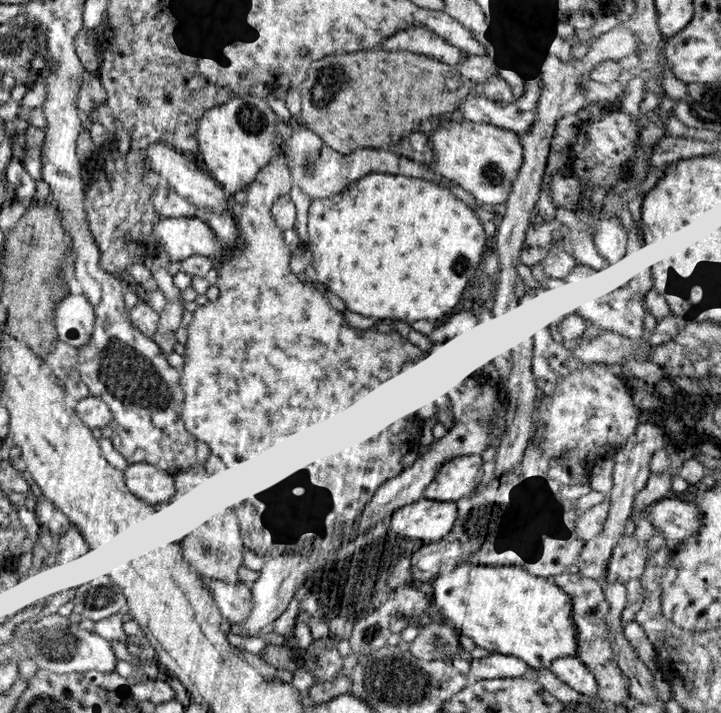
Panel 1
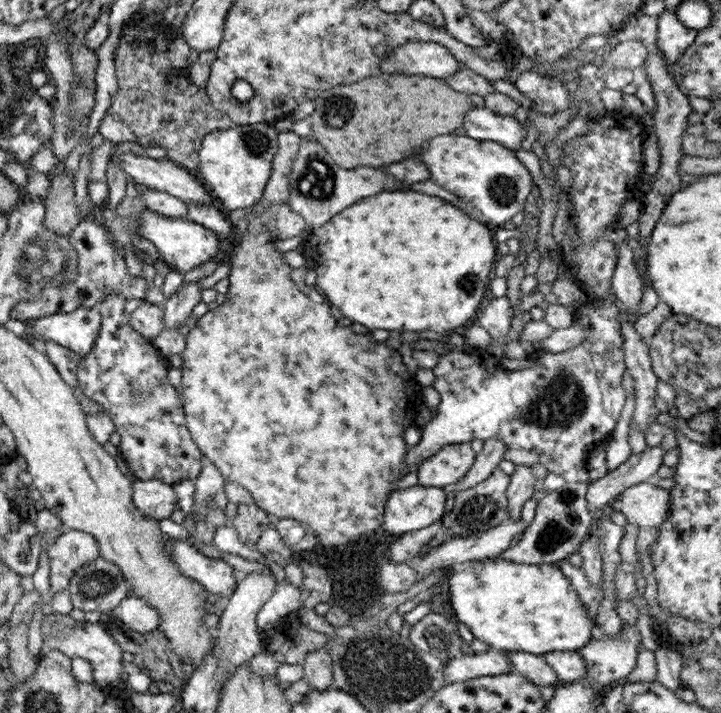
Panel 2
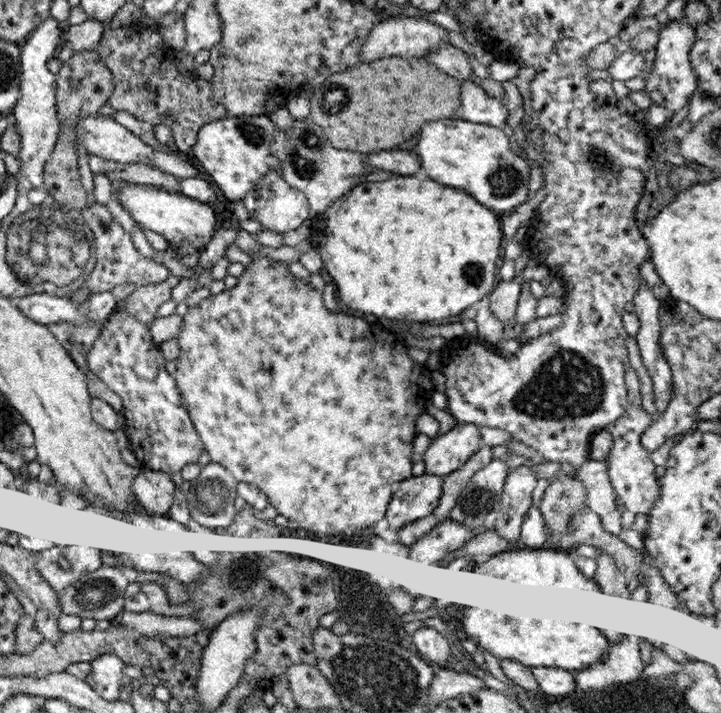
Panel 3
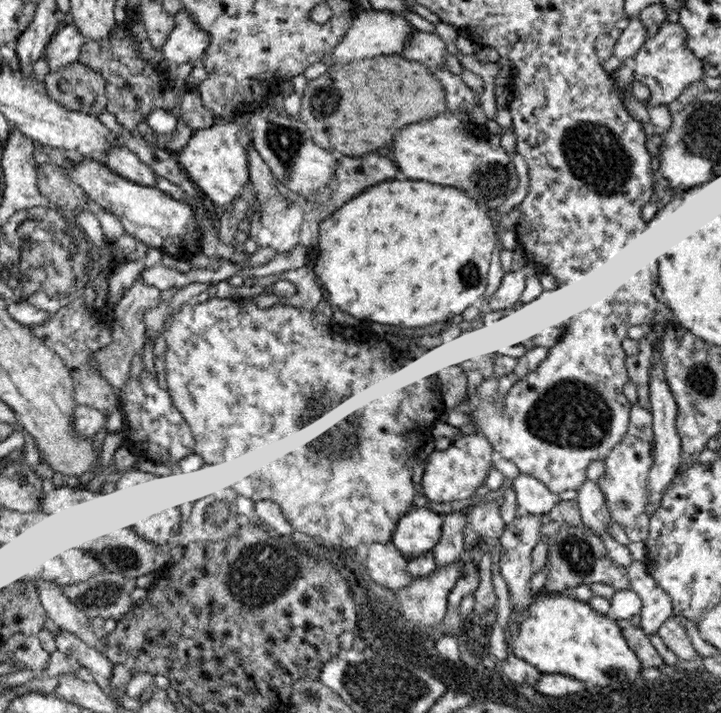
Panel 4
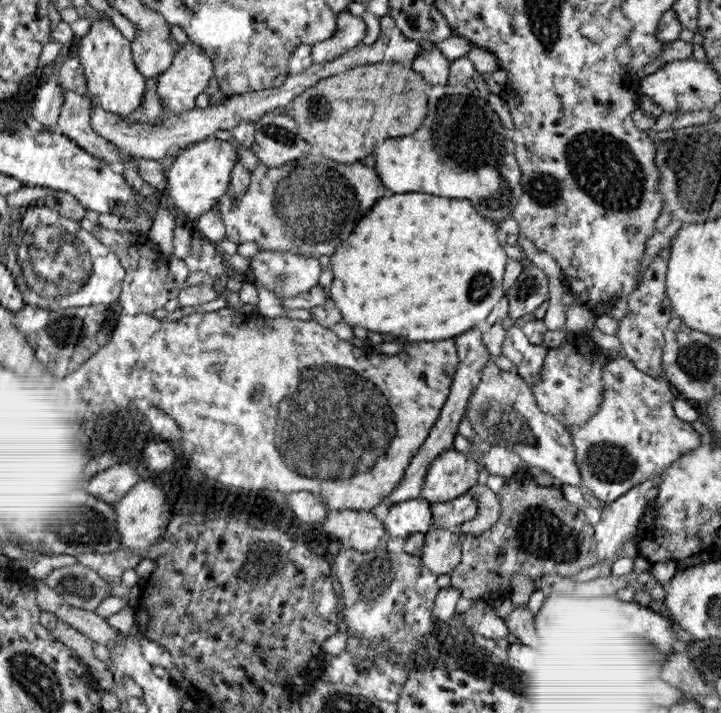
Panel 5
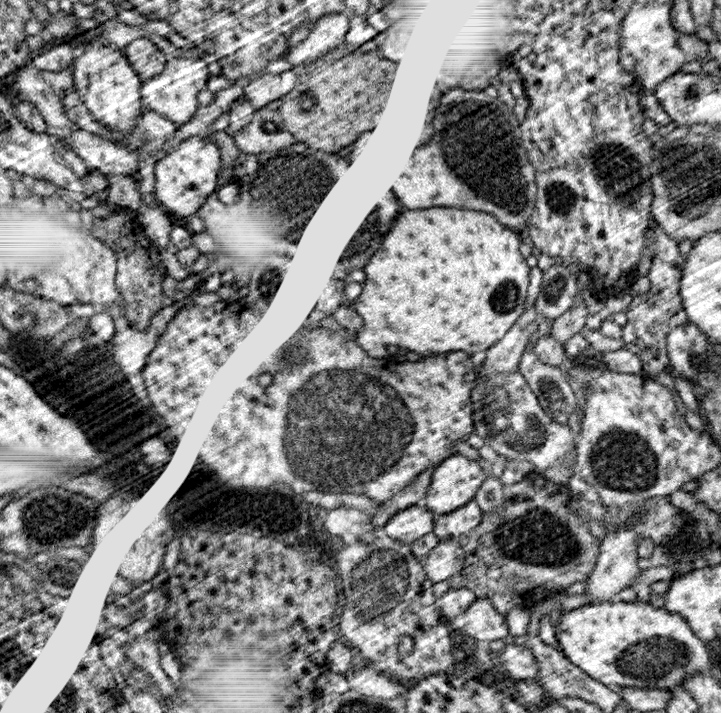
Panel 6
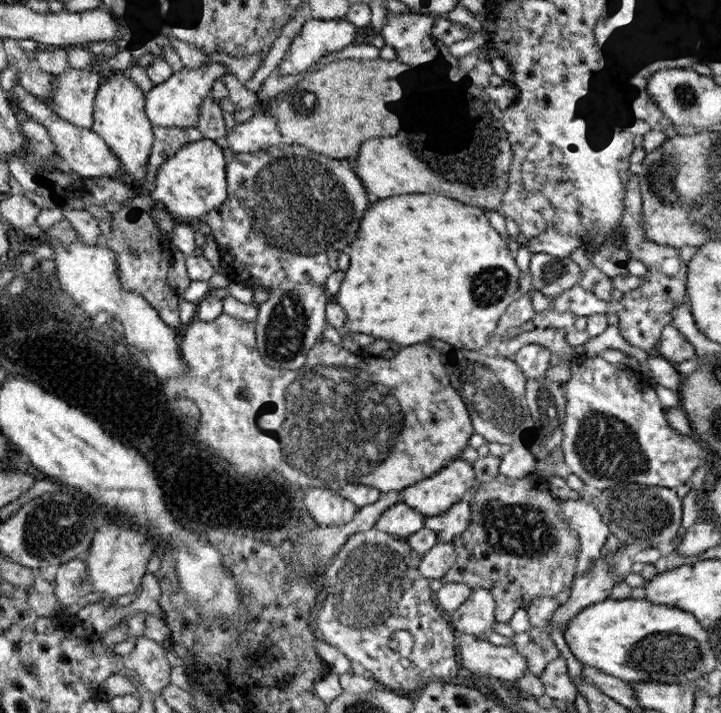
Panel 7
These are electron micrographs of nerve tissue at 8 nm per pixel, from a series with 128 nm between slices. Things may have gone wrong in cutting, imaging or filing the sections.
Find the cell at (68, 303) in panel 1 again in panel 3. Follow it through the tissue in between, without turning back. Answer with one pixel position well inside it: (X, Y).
(39, 307)

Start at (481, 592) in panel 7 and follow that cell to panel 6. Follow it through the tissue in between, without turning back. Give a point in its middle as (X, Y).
(480, 623)

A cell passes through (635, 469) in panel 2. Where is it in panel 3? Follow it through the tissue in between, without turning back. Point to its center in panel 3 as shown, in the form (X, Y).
(706, 356)

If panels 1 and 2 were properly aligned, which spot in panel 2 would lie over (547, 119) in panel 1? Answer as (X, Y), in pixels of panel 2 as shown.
(555, 135)

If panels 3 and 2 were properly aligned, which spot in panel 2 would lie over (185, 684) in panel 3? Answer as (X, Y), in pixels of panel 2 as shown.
(187, 675)

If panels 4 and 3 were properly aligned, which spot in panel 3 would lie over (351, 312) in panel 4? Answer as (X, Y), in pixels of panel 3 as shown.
(358, 306)

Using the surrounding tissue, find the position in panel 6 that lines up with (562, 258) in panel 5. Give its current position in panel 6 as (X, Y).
(576, 266)

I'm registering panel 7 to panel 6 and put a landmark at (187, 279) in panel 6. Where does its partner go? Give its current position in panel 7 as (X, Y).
(199, 285)

